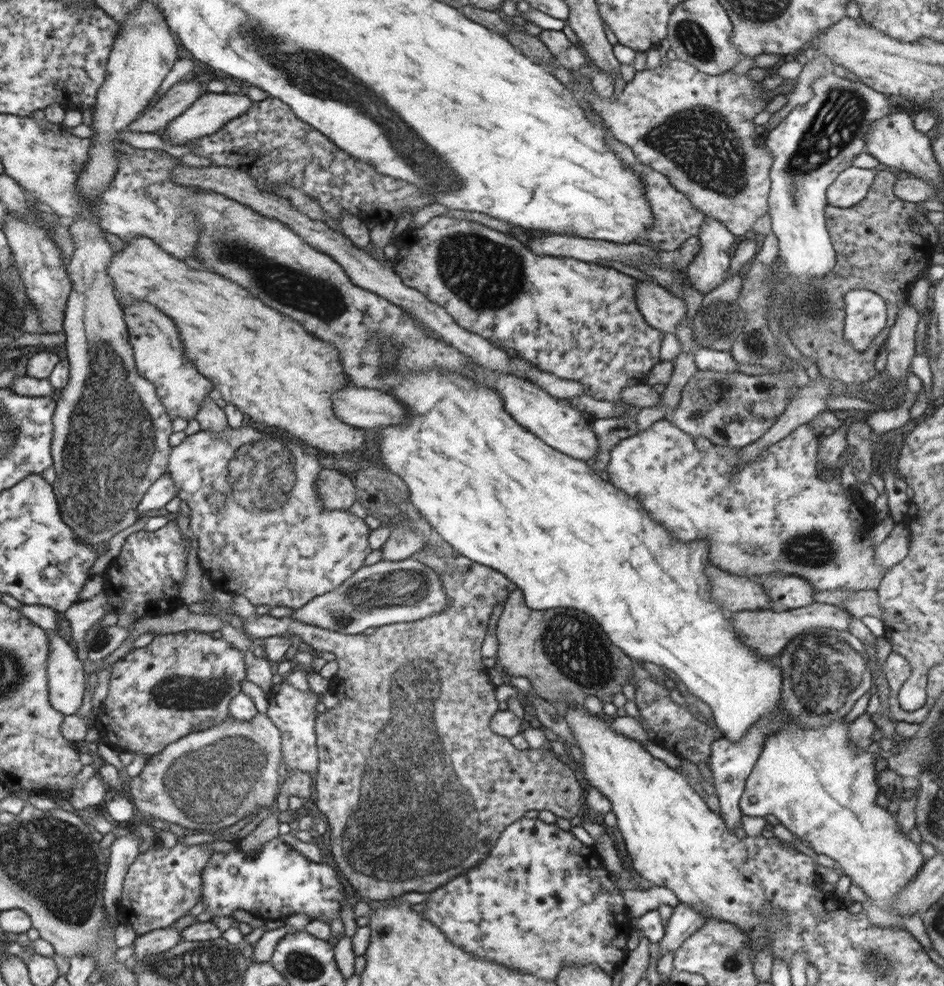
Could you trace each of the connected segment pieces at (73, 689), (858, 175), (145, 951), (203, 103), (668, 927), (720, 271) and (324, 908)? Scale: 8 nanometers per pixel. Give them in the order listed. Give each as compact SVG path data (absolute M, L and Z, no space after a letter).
M47 633L52 642L52 658L48 658L47 678L52 678L52 705L64 715L74 715L82 704L84 694L84 664L76 658L76 652L58 633Z
M849 166L826 189L828 204L838 208L850 208L858 204L868 194L876 175L871 168Z
M167 927L150 931L143 935L137 935L134 941L133 955L130 957L128 967L132 970L132 963L137 960L140 962L148 958L151 954L167 951L182 942L181 931Z
M204 92L200 98L189 105L180 115L174 117L165 127L162 136L163 141L172 145L183 145L195 138L208 140L221 126L229 120L242 116L251 106L253 101L248 95L232 93L208 93Z
M684 903L676 905L671 917L669 918L669 921L665 925L664 936L658 942L660 944L661 950L659 958L664 953L674 954L675 950L681 945L681 942L684 942L684 939L688 938L690 935L694 935L701 926L704 926L704 923L707 921L707 919L706 913L696 910L693 906Z
M706 217L697 238L702 248L684 273L688 285L705 295L730 278L731 250L735 237L722 222Z
M277 837L258 848L258 852L247 855L242 848L236 847L230 852L213 852L210 865L203 870L203 897L202 904L206 912L213 916L230 916L234 910L246 910L252 915L262 918L273 918L283 916L286 918L291 914L309 914L314 921L322 920L331 923L333 918L339 917L340 900L345 896L344 887L338 879L335 869L326 862L312 862L300 852L293 850Z

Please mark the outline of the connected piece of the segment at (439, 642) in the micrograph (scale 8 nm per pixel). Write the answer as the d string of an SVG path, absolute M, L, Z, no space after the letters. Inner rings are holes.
M436 537L436 543L426 545L412 558L439 574L449 598L445 610L428 618L384 625L376 628L371 635L340 634L292 617L275 618L269 614L243 619L244 632L257 642L271 636L295 635L310 649L333 652L338 666L344 666L344 670L348 654L348 670L352 668L354 672L352 680L358 680L358 668L362 668L364 662L374 662L374 666L378 662L378 666L386 668L386 680L394 676L390 682L392 686L386 684L384 694L380 694L380 686L364 686L366 690L374 688L372 698L378 704L392 700L392 716L372 716L374 720L370 720L370 716L350 716L352 722L358 720L362 724L362 728L358 728L362 732L346 732L346 738L362 738L362 748L372 750L362 774L360 802L346 822L342 840L328 838L328 847L334 854L344 852L346 860L354 860L354 864L342 866L344 862L340 860L338 864L338 860L332 856L336 870L342 871L344 878L352 888L356 888L358 894L372 900L388 900L408 892L431 893L482 862L496 846L502 831L522 818L528 810L549 810L557 817L571 819L582 814L585 801L585 793L578 778L549 747L521 751L513 747L506 737L490 730L490 720L498 712L499 702L495 697L496 686L489 678L489 669L482 662L480 648L486 638L494 606L497 602L504 604L508 595L516 589L515 584L500 571L472 562L457 553L439 537ZM430 740L436 748L428 746ZM420 746L428 746L432 756L426 754L420 758L420 754L424 754Z

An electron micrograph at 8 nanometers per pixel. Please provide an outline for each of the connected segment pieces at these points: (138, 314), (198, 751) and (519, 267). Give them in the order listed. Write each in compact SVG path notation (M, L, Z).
M140 302L140 306L132 306L132 310L128 310L126 314L126 319L139 375L155 386L168 413L173 417L185 417L188 421L194 419L203 405L203 400L211 395L216 397L216 391L211 379L200 375L196 364L188 359L172 320L146 302Z
M258 713L248 722L238 722L231 716L210 730L188 734L169 745L158 754L149 755L144 770L132 780L126 781L130 797L135 804L137 820L160 818L170 824L178 824L195 832L224 831L237 822L256 818L260 810L274 809L282 780L281 733L267 714Z
M447 215L435 216L425 226L416 229L407 228L398 237L400 246L397 256L391 261L392 269L396 271L396 274L406 285L420 291L424 297L429 296L428 300L434 302L434 304L440 306L446 312L451 313L451 317L458 326L498 345L500 349L504 349L506 352L516 350L516 357L524 362L528 362L528 364L532 364L532 366L540 369L542 372L556 375L564 380L580 381L585 388L585 394L589 394L596 400L607 400L616 404L616 406L630 406L626 411L626 415L614 417L614 419L636 417L640 409L621 400L621 390L642 384L648 372L661 362L660 344L662 344L664 336L661 330L650 326L645 321L642 313L637 309L636 288L638 288L638 279L619 272L614 268L581 262L574 258L538 256L538 254L533 254L522 242L510 236L510 234L492 230L492 228L480 225L478 222L470 219L450 218Z

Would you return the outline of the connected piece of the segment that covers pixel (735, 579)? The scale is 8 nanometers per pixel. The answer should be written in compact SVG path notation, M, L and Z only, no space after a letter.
M708 562L705 566L705 573L711 584L711 600L715 600L730 614L745 610L753 611L773 608L773 602L769 600L769 596L758 580L720 570L720 567L717 567L712 562Z

